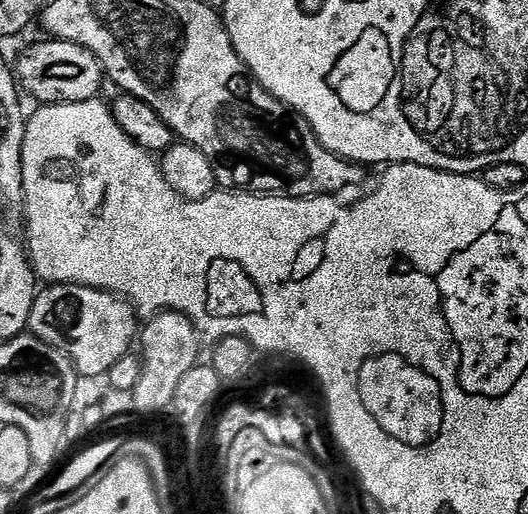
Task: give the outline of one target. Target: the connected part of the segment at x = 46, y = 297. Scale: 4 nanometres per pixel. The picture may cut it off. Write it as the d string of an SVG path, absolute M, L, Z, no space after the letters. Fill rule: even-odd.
M55 283L41 290L33 297L28 334L62 351L78 376L108 376L111 365L130 354L129 346L138 338L139 319L124 299L74 283Z

